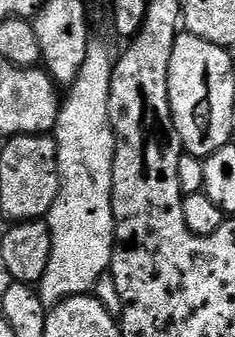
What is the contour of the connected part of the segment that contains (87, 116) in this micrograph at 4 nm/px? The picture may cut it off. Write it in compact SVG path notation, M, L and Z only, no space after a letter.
M90 38L87 49L87 61L83 61L83 69L79 69L79 77L75 77L72 86L67 89L61 104L61 112L57 114L55 138L57 141L57 172L61 178L61 188L49 211L47 222L51 233L51 261L47 265L47 273L43 273L39 284L41 300L46 308L52 309L64 299L76 295L87 295L94 290L96 283L113 265L113 162L117 138L111 125L111 77L115 51L109 48L105 39Z

